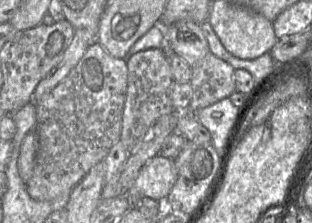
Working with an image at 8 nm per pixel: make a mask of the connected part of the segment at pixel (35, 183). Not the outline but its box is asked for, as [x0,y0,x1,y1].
[26,42,128,201]

